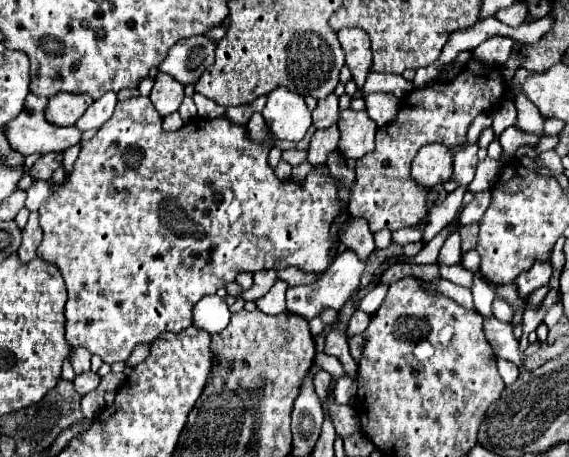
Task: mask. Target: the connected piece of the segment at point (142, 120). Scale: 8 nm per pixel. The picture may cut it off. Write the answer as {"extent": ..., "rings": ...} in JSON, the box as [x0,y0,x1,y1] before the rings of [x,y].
{"extent":[38,96,346,364],"rings":[[[138,96],[116,104],[114,116],[98,130],[92,140],[84,140],[80,144],[78,160],[74,162],[72,174],[62,184],[52,184],[52,196],[40,206],[40,226],[44,232],[44,240],[38,246],[38,256],[46,262],[54,264],[60,274],[64,276],[68,288],[68,302],[66,302],[66,338],[72,348],[82,346],[90,354],[96,354],[106,364],[124,362],[136,344],[150,344],[164,332],[180,332],[192,326],[192,308],[202,296],[216,294],[218,288],[234,282],[240,272],[256,274],[260,270],[284,270],[284,268],[300,268],[302,272],[322,274],[332,262],[332,248],[340,242],[340,230],[344,224],[338,226],[338,232],[332,234],[334,220],[346,212],[346,206],[340,202],[340,182],[330,174],[328,168],[314,168],[310,170],[304,182],[294,180],[278,180],[274,170],[268,166],[268,146],[254,144],[248,138],[246,126],[232,124],[226,116],[206,120],[196,118],[184,124],[176,132],[162,130],[162,118],[152,106],[150,98]]]}

